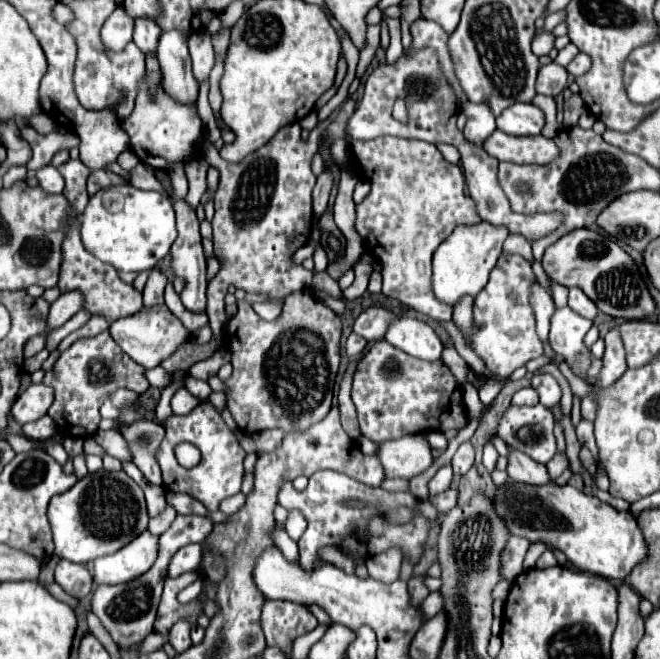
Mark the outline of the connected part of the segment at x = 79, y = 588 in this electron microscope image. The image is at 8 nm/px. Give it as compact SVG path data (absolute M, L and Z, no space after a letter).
M61 560L55 568L55 582L71 596L85 598L91 592L93 578L83 564L73 564L69 560Z

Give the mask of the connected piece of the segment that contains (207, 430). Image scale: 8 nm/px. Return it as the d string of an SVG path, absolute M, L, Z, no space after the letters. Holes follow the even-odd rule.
M201 402L187 416L171 416L165 422L165 432L167 432L165 440L161 442L155 458L161 464L163 482L165 482L167 490L185 492L185 494L197 498L199 502L203 502L203 506L209 512L217 512L221 500L241 492L241 482L243 482L243 474L245 474L245 470L243 470L245 450L239 446L239 440L235 438L235 434L227 428L223 418L217 414L217 410L209 402ZM179 442L191 442L201 450L201 462L195 468L185 470L183 466L177 464L173 448Z

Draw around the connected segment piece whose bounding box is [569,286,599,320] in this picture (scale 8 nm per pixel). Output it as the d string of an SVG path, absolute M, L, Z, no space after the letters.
M577 286L569 288L569 308L575 310L577 314L589 318L589 320L593 320L597 316L597 312L599 312L597 306Z

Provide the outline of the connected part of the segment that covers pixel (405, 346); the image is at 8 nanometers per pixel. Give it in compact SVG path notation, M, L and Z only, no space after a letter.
M407 316L395 318L387 328L385 340L413 358L419 358L425 362L441 360L443 344L439 336L433 332L431 326L415 318L407 318Z

